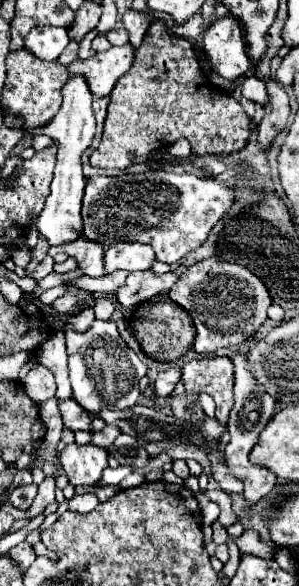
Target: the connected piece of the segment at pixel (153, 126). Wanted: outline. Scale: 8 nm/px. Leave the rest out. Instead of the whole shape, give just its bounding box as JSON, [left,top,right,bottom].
[90,22,252,170]

